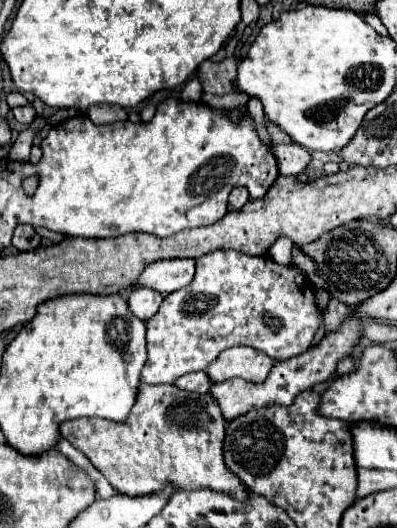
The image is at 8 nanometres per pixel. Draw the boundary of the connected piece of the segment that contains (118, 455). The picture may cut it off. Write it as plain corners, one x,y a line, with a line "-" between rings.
141,384
139,392
137,392
137,402
129,414
129,418
125,422
113,422
113,420
101,420
101,418
77,418
77,420
67,420
59,426
61,436
67,438
77,450
81,450
89,460
93,460
93,466
97,466
97,470
101,470
101,474
105,474
105,478
111,482
111,486
127,496
145,496
145,494
153,494
161,488
163,482
173,482
177,484
181,490
195,490
201,486
207,486
211,490
225,490
231,492
233,496
237,496
237,500
245,502
245,486
231,474
231,470
225,466
223,460
223,438
225,438
225,420
221,416
219,406
213,402
213,398
209,394
197,394
197,392
185,392
185,390
177,390
175,386
149,386
149,384

